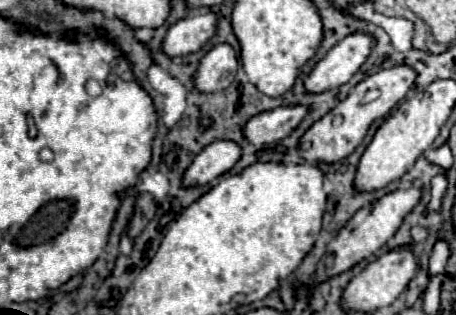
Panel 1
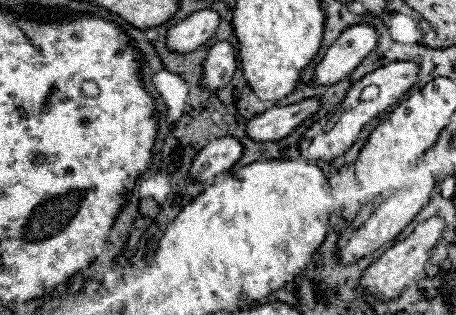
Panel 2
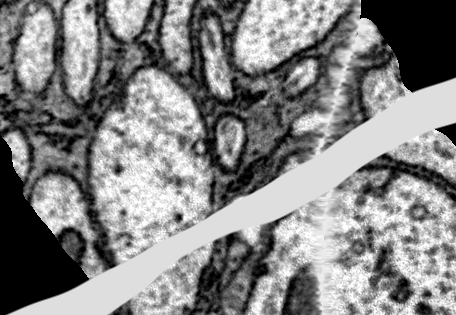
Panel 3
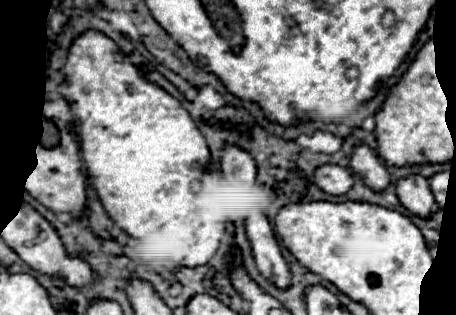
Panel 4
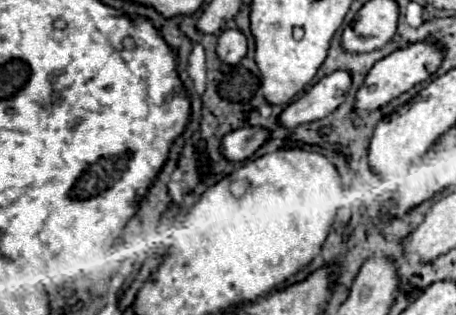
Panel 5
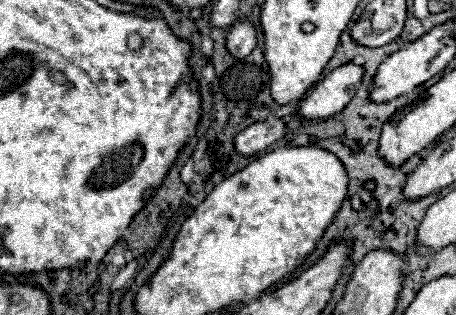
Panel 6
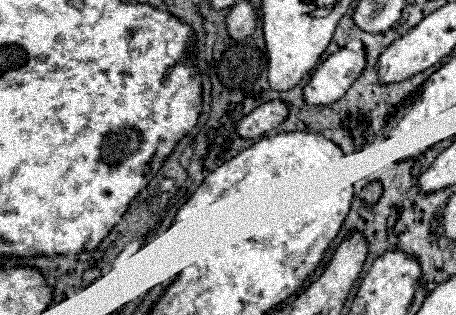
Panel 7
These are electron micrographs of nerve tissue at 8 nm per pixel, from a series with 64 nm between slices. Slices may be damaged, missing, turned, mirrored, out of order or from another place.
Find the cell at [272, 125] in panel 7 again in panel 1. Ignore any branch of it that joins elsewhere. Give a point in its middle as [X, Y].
[220, 156]

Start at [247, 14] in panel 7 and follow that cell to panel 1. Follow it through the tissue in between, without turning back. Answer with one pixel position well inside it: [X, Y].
[217, 69]

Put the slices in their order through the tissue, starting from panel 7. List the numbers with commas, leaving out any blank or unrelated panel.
7, 6, 5, 4, 3, 2, 1

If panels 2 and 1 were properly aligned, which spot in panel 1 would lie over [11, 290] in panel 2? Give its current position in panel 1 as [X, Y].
[16, 288]

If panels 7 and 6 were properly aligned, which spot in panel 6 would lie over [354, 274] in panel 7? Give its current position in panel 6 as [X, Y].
[349, 260]

